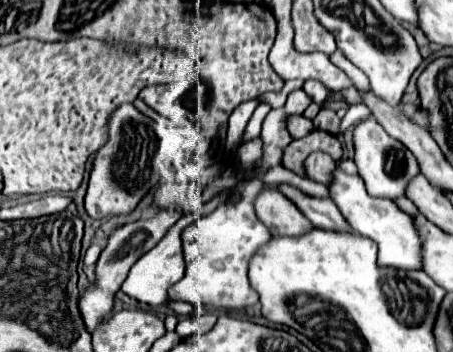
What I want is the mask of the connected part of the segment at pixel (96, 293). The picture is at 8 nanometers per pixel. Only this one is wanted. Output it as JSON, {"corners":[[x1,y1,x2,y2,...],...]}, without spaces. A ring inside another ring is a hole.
{"corners":[[161,210,155,218,151,220,137,220,131,224,125,224,117,230,113,230,113,234,107,240,107,246,103,248,97,264,95,264,95,282,89,284,83,292,83,296,79,298,79,310,81,310,81,318,87,326,87,330,93,334,113,312,113,300,115,294,119,292,123,280,127,278,129,268,143,256,147,254,153,246,157,246,157,242,165,236,165,232,181,218,181,214,177,210]]}

